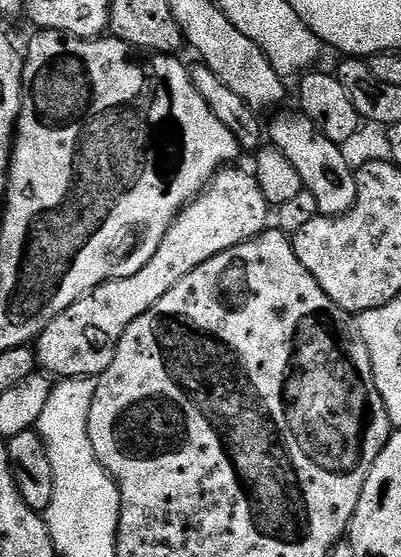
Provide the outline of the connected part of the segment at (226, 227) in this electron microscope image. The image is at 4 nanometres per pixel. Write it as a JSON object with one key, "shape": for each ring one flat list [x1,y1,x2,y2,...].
{"shape":[[238,166,219,168,205,188,174,217,170,228,164,234,164,240,160,242,160,246,156,246,156,254,148,258,148,266,144,266,144,270,136,270,132,278,116,278,104,282,90,295,81,296,79,300,72,302,72,306,68,306,68,310,64,310,59,316,52,318,52,322,48,322,48,326,39,334,33,345,33,350,38,356,38,368,43,373,67,380,101,376,104,370,108,370,108,366,112,366,112,358,116,358,116,350,120,346,120,338,124,338,124,330,128,330,128,326,132,326,132,322,136,322,140,314,152,310,152,306,156,306,156,302,160,302,160,298,164,298,164,294,168,294,168,290,172,290,172,286,176,286,180,278,188,278,188,274,192,274,196,266,204,266,208,258,224,250,232,250,232,246,240,246,245,240,251,240,267,231,266,219,269,216,271,219,272,205,266,201,264,194,260,194,253,174,249,171,241,172,234,167]]}

